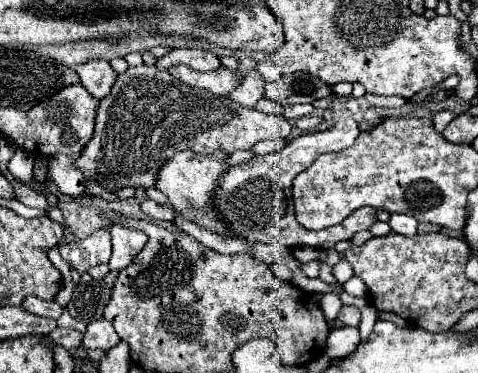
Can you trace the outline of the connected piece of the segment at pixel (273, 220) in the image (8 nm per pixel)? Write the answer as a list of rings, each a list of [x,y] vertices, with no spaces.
[[[352,117],[336,121],[330,129],[326,131],[316,131],[308,133],[302,137],[296,137],[294,141],[286,143],[282,149],[276,153],[264,155],[264,157],[252,157],[250,161],[242,165],[230,167],[220,179],[214,189],[214,201],[212,205],[218,209],[220,219],[230,227],[230,231],[250,243],[280,243],[284,247],[314,247],[314,249],[332,249],[338,241],[352,239],[354,233],[368,229],[374,225],[376,219],[376,209],[374,207],[360,207],[352,211],[340,225],[334,225],[330,229],[322,231],[310,231],[304,229],[296,217],[294,217],[294,203],[292,203],[292,181],[294,177],[308,169],[318,155],[328,153],[328,151],[342,151],[354,143],[358,137],[358,125]]]

